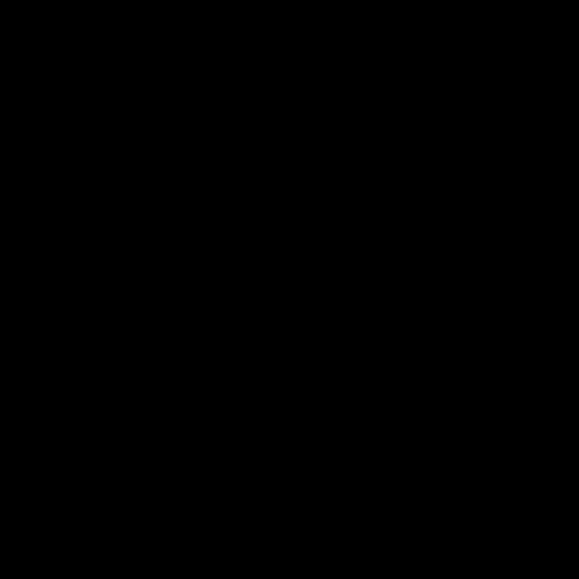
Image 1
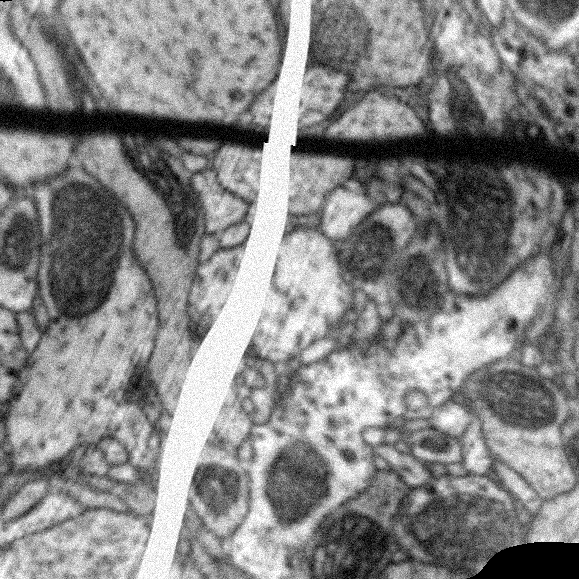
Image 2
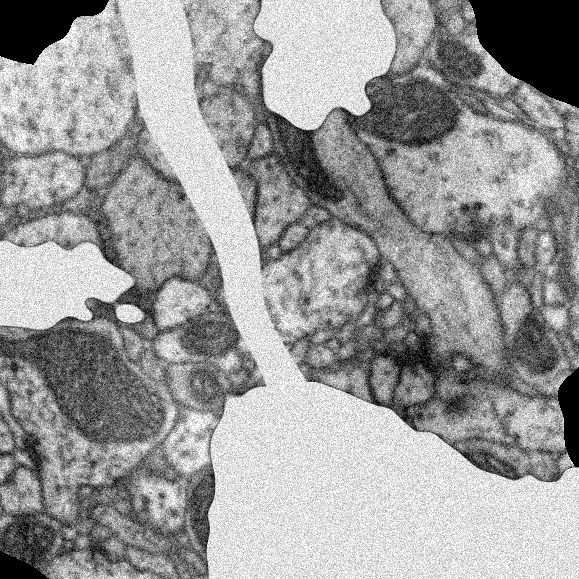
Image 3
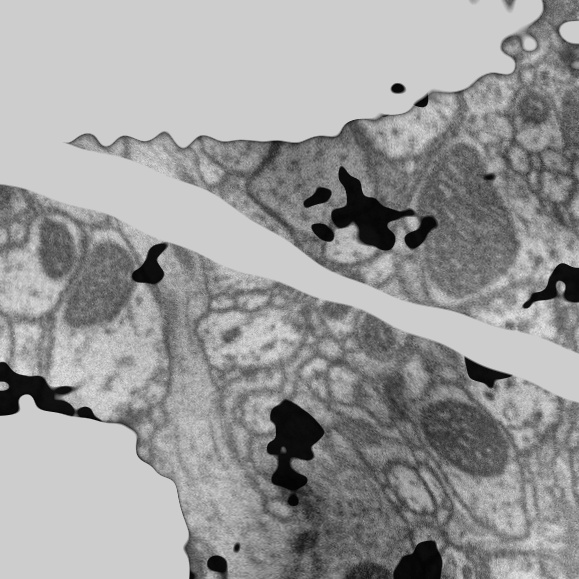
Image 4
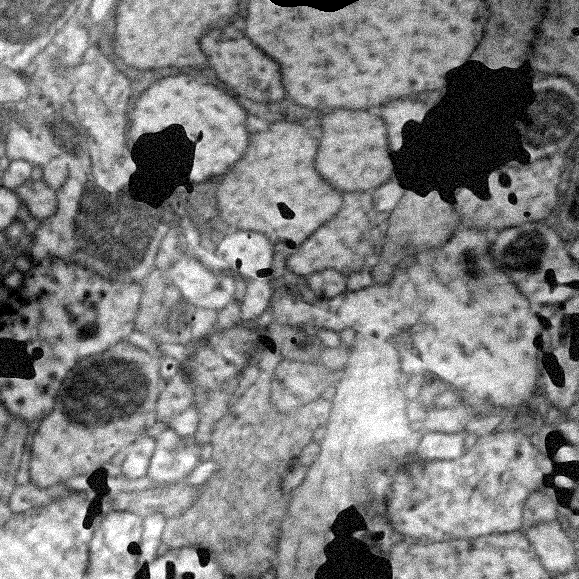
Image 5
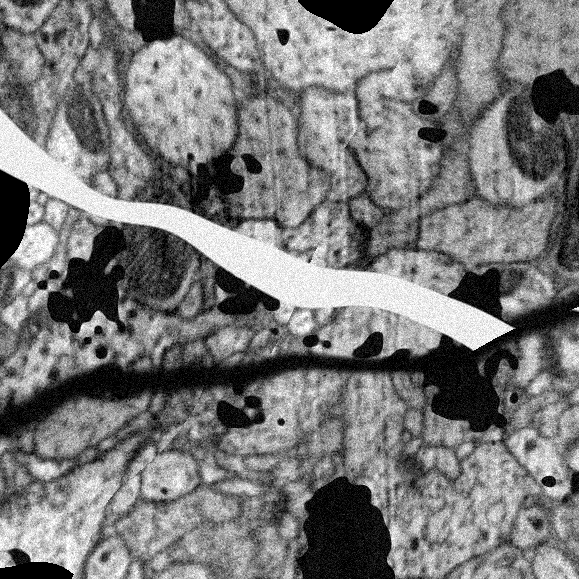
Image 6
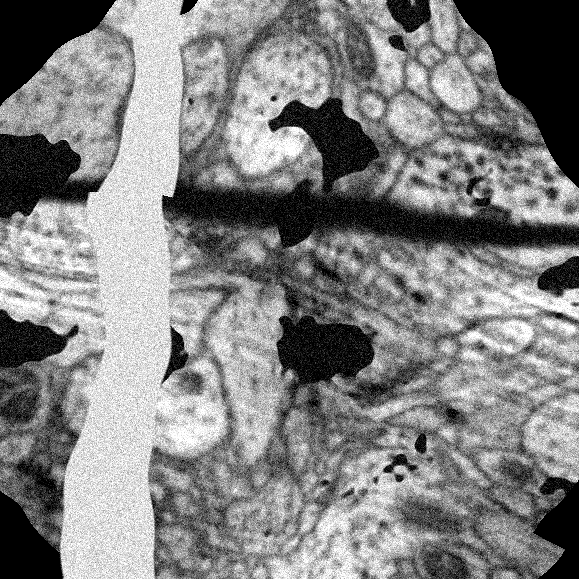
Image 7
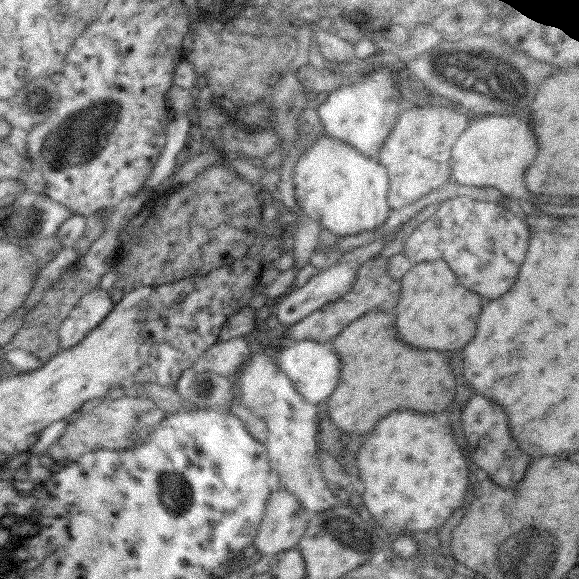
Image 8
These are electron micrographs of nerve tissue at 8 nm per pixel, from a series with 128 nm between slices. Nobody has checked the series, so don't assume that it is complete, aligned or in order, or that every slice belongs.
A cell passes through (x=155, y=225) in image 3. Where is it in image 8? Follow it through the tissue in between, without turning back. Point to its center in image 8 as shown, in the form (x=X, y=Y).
(x=378, y=377)

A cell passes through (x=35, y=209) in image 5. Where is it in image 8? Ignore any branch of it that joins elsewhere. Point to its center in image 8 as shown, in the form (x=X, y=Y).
(x=283, y=527)

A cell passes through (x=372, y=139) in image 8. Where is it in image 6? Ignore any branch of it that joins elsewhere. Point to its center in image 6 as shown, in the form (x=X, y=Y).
(x=514, y=300)

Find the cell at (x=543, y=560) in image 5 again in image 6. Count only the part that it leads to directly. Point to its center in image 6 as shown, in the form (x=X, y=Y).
(x=552, y=569)

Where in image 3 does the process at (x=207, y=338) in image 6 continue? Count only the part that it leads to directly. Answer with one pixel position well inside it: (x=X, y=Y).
(x=209, y=339)

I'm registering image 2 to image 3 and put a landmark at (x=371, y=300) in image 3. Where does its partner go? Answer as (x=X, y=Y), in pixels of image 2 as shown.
(x=264, y=353)

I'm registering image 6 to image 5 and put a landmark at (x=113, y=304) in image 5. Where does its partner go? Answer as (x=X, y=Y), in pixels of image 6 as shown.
(x=138, y=348)

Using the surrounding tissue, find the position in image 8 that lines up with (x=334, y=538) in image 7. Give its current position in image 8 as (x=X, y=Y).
(x=144, y=69)

